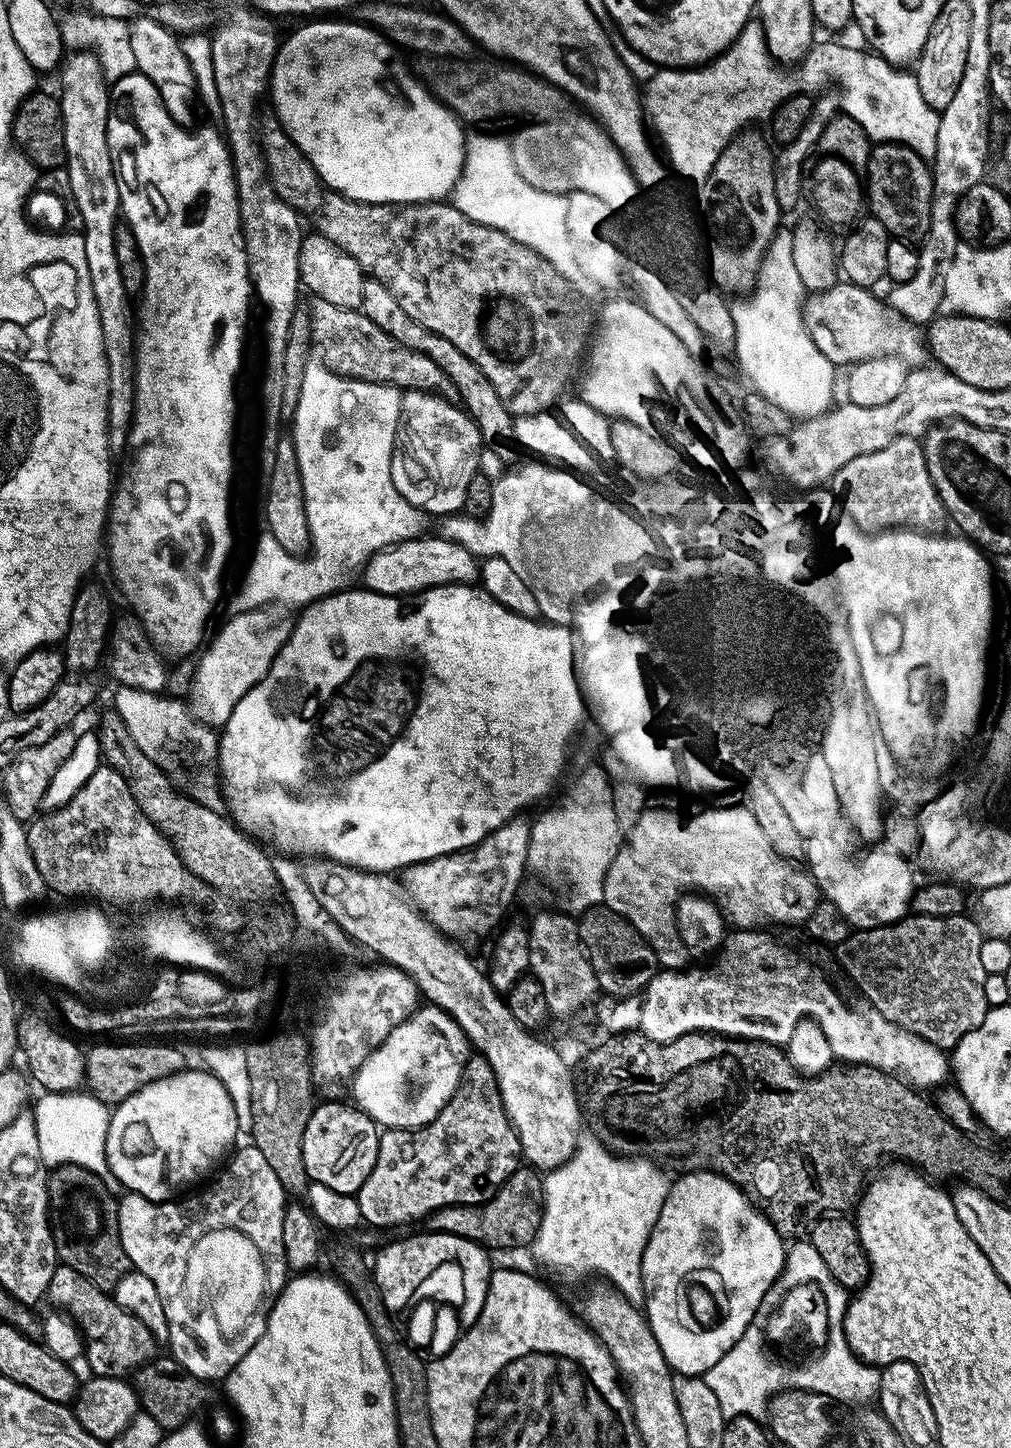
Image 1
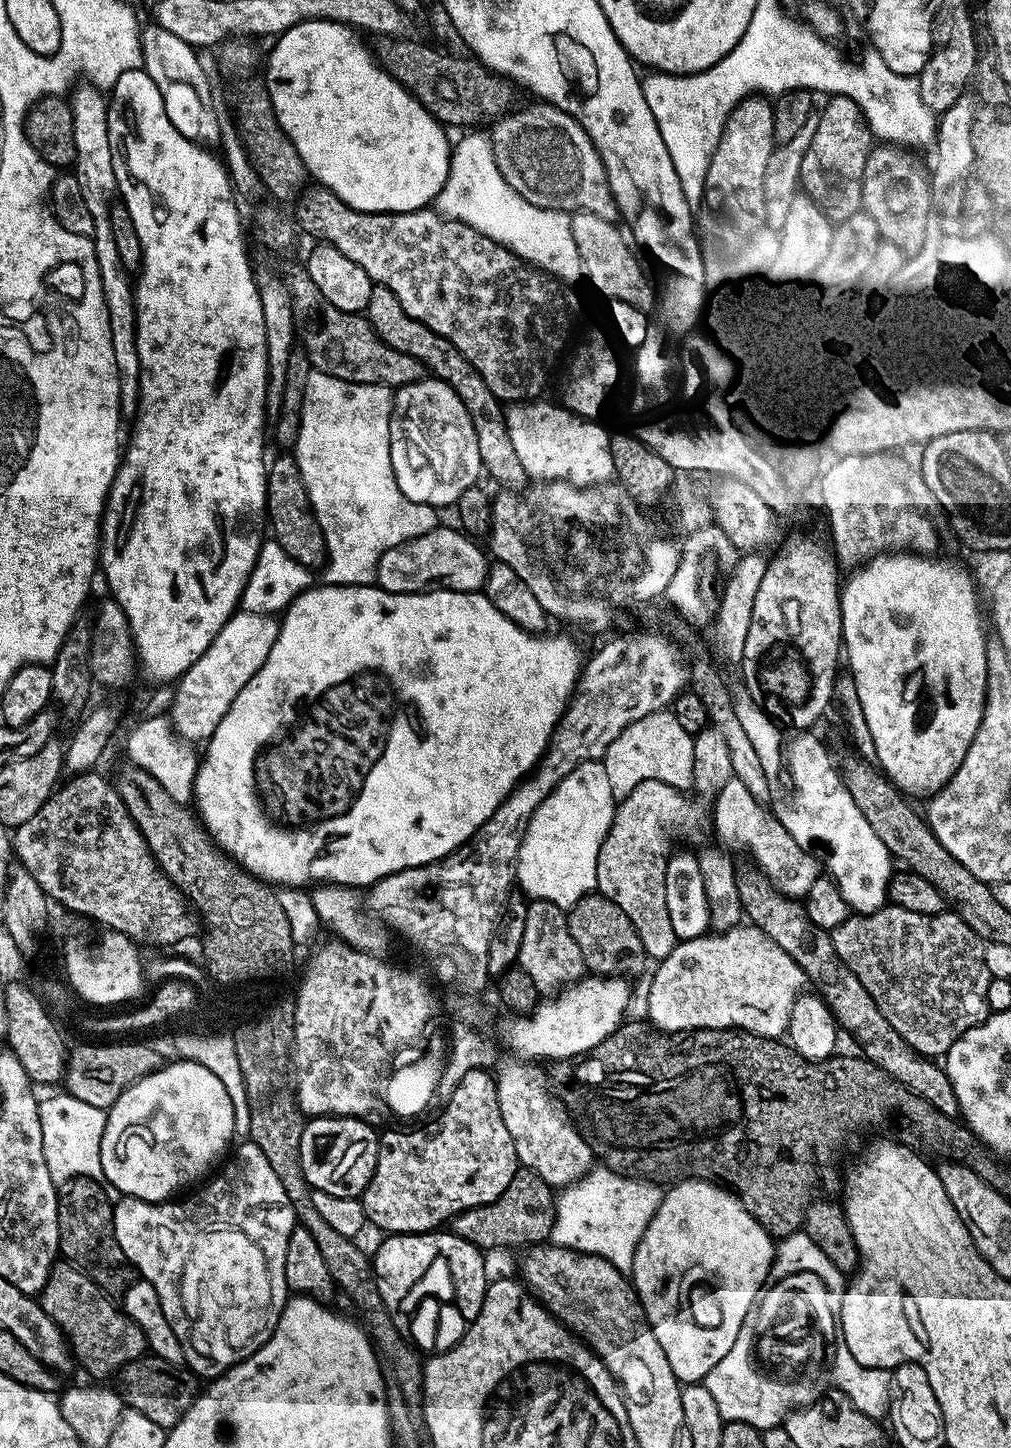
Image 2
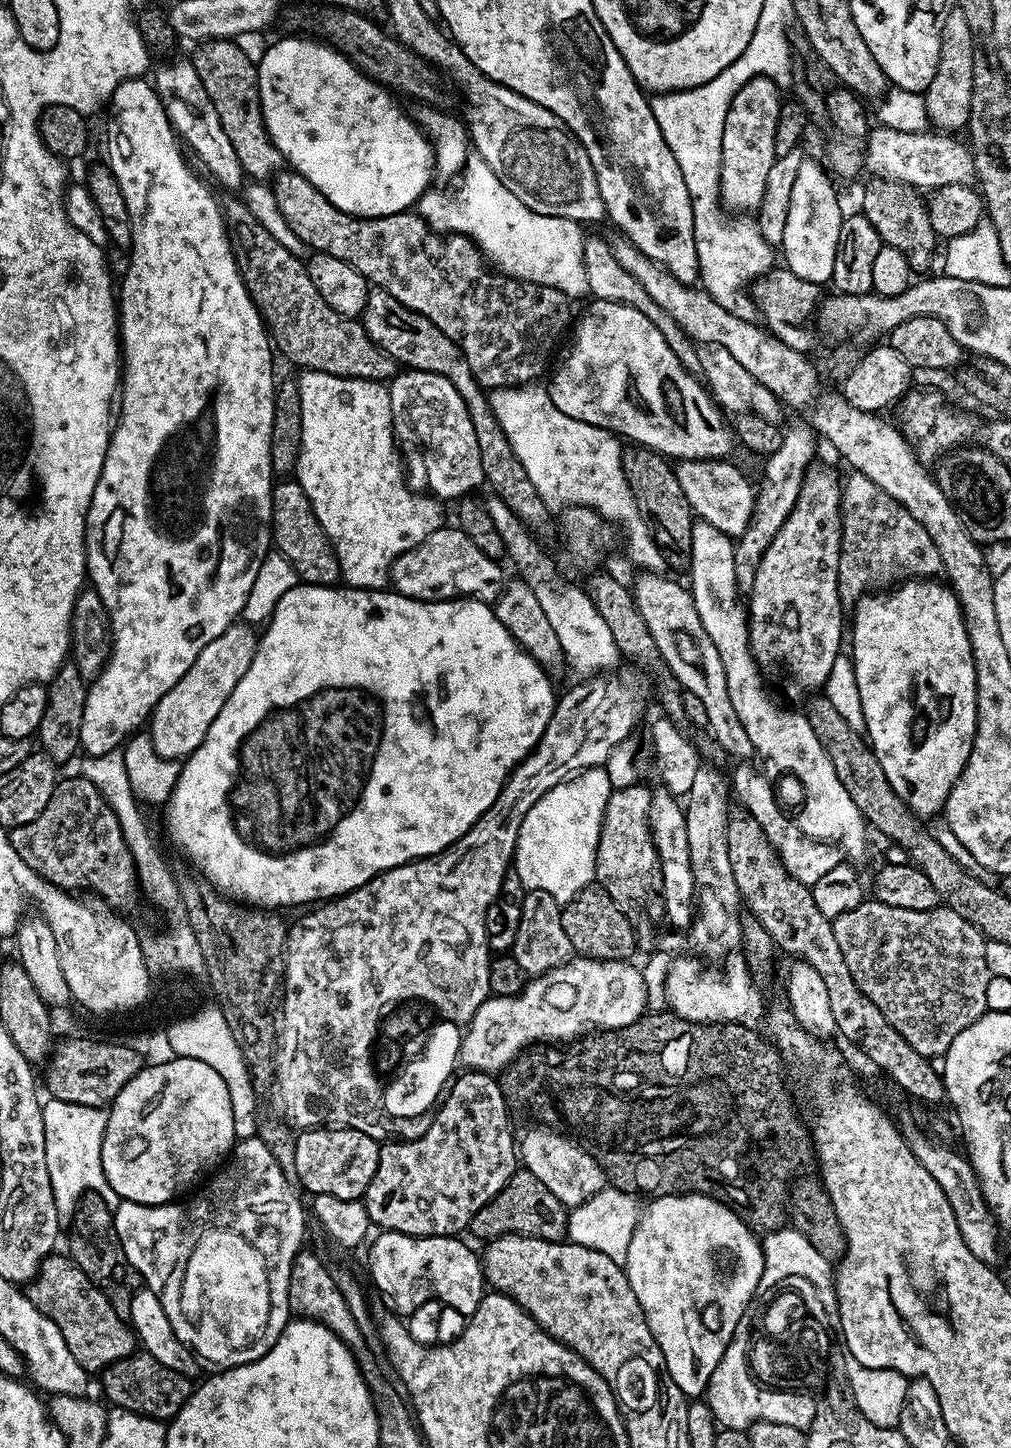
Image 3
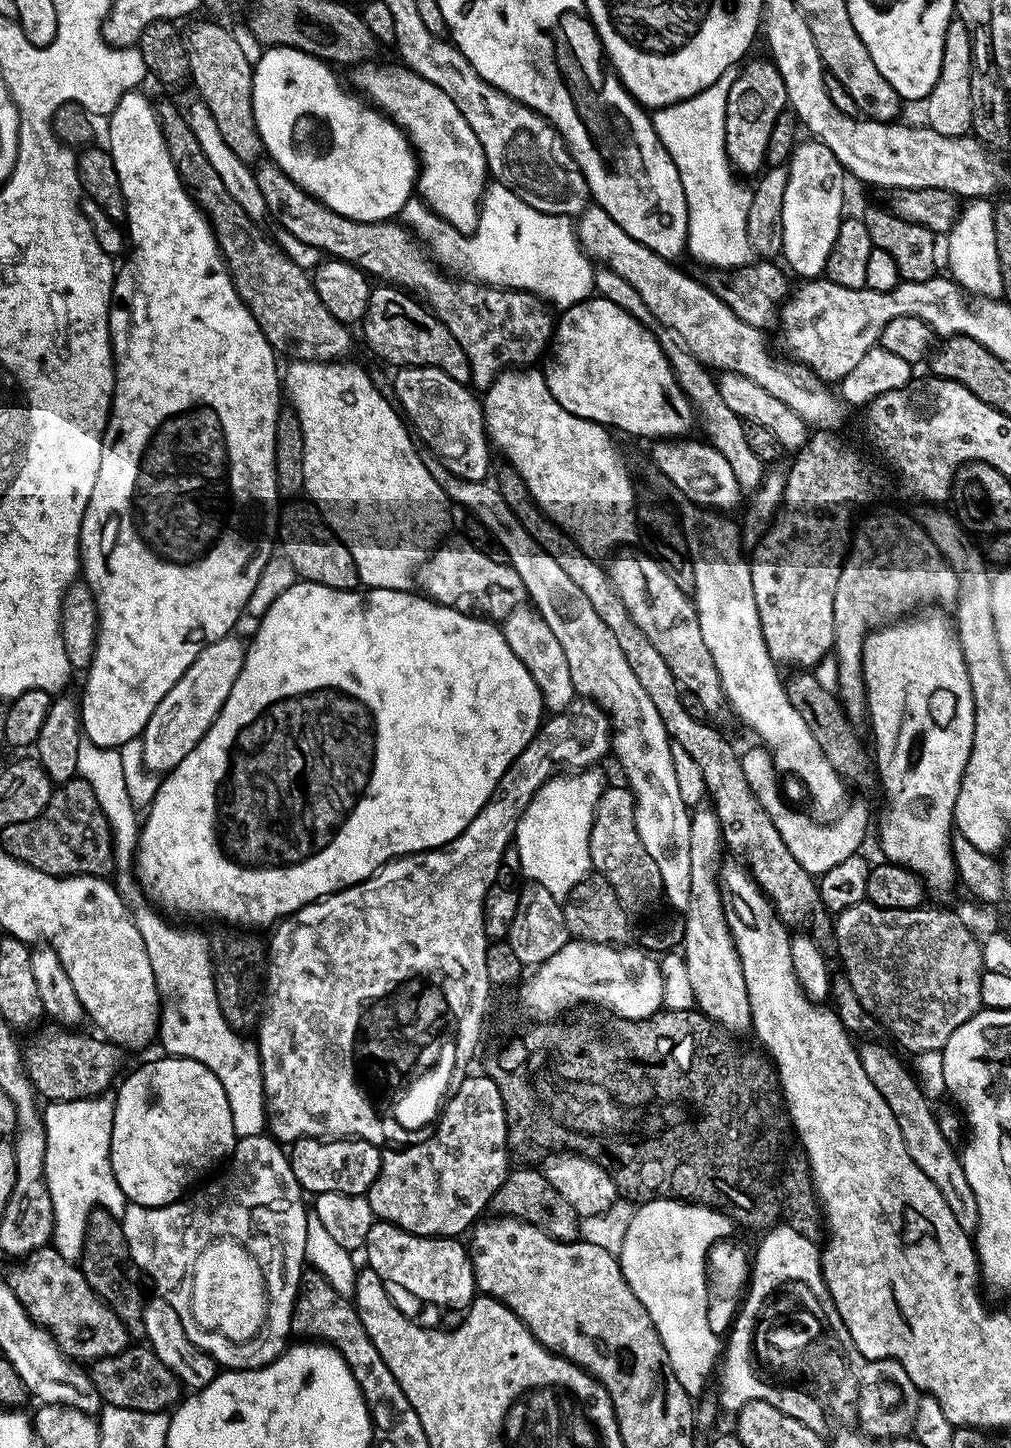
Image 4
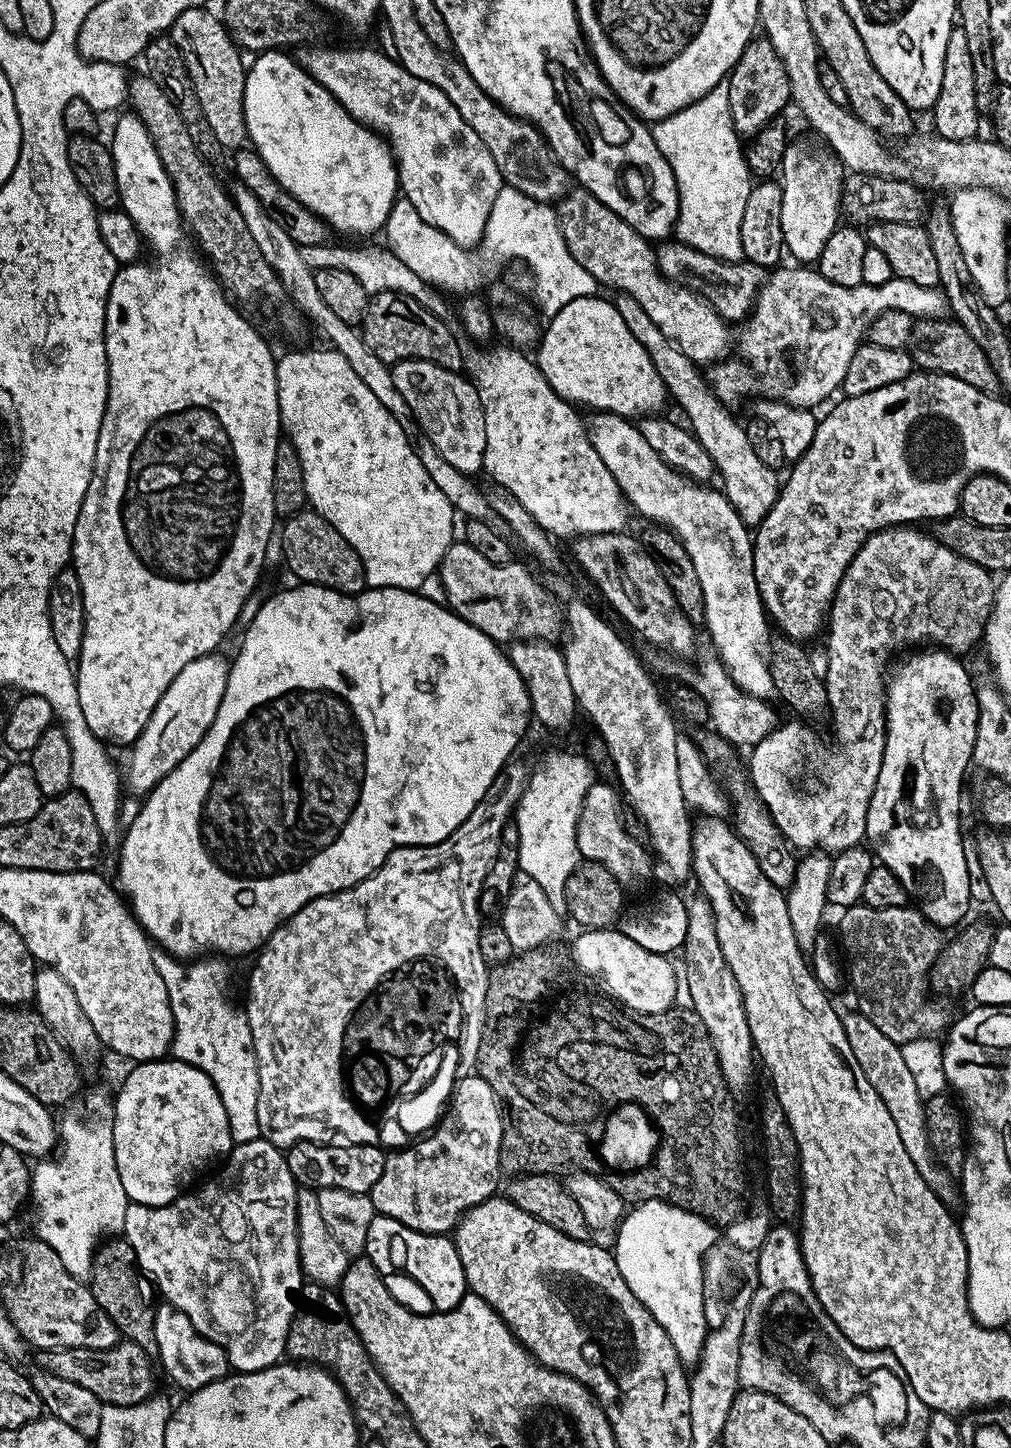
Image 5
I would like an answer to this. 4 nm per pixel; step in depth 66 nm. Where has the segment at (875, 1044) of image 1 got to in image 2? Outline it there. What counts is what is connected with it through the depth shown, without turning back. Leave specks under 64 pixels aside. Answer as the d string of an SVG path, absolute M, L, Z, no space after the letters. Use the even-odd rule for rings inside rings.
M751 923L719 934L705 934L693 940L677 942L665 960L651 973L647 1019L654 1029L663 1033L693 1032L696 1029L718 1028L752 1032L755 1036L780 1038L788 1031L794 1002L805 991L806 977L802 966L778 946L766 933Z

